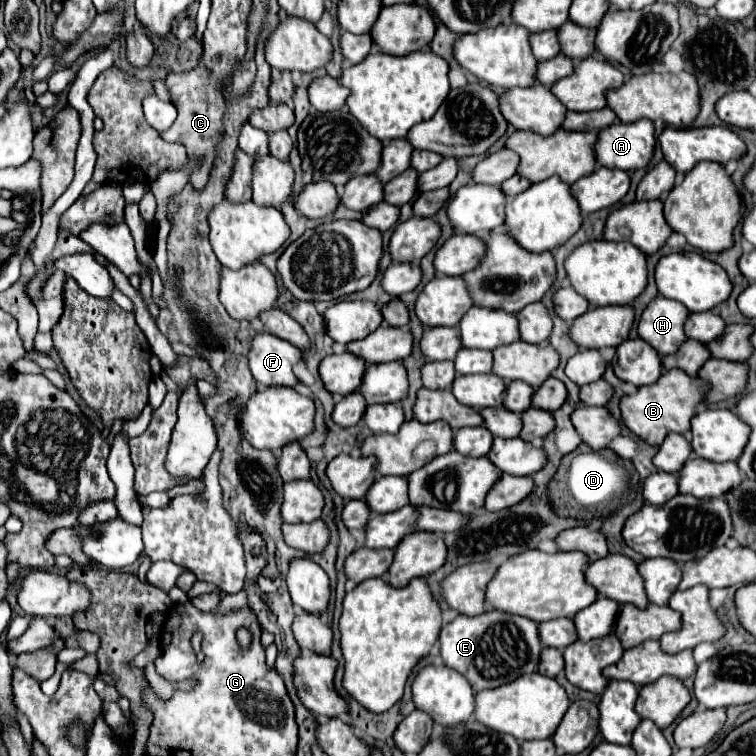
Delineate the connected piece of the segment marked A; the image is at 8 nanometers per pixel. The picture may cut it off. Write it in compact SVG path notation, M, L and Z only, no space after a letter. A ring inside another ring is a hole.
M637 120L633 124L615 122L599 132L595 142L595 156L599 166L637 170L645 168L653 158L655 126L651 120Z

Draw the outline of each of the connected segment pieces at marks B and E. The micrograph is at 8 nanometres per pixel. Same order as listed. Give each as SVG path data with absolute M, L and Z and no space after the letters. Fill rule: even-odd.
M673 368L669 372L663 372L655 384L643 386L631 396L623 396L619 402L621 418L625 426L641 440L651 446L659 446L669 432L683 434L689 430L689 420L695 414L695 406L703 400L707 388L707 382L701 378L691 378L689 374L683 374L683 370Z
M489 610L473 618L459 614L453 622L443 626L439 642L445 666L463 674L475 692L513 682L515 678L525 674L529 666L533 670L541 654L537 624L523 616L513 616L507 612L503 614L497 610ZM503 624L505 624L505 642L503 642Z

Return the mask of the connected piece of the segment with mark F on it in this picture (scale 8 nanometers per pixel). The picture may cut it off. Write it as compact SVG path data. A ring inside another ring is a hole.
M267 332L255 334L247 354L249 370L259 386L295 386L293 364L301 360L301 350L287 340Z

